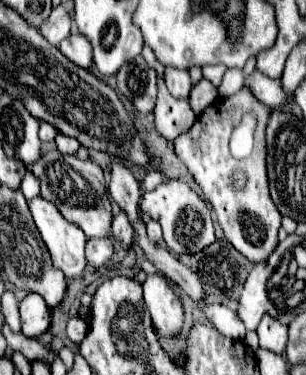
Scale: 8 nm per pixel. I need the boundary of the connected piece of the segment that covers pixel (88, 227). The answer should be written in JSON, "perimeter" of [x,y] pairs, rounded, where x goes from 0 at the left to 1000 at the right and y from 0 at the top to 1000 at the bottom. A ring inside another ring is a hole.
{"perimeter":[[[141,405],[141,421],[101,443],[108,464],[134,480],[134,523],[167,533],[199,571],[252,597],[284,635],[363,635],[363,533],[350,517],[350,485],[343,459],[310,432],[271,432],[252,416],[193,411],[180,405]],[[167,453],[180,459],[180,496],[167,491]]]}

